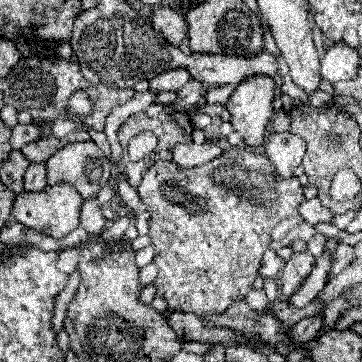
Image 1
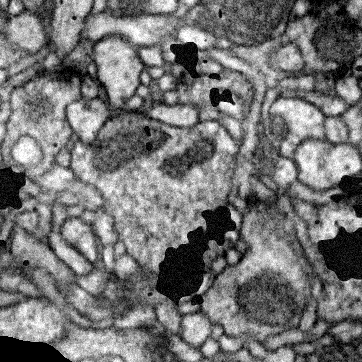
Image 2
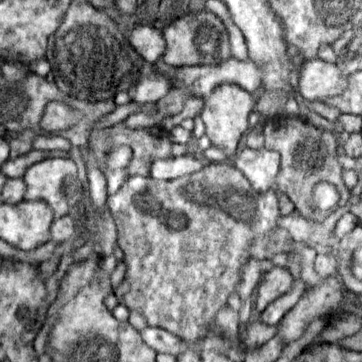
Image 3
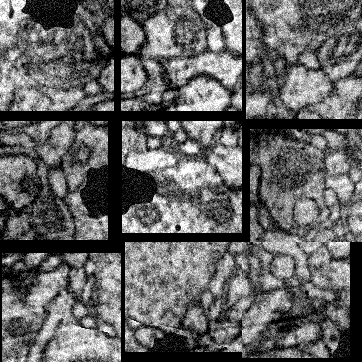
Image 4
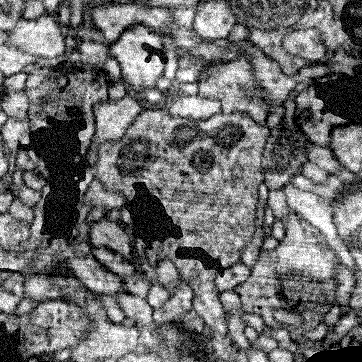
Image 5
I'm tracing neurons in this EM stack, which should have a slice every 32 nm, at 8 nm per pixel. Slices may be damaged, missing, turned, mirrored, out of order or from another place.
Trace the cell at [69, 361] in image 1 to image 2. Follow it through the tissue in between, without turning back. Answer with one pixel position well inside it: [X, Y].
[307, 320]

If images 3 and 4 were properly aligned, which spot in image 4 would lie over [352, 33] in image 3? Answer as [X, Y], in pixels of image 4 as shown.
[334, 41]

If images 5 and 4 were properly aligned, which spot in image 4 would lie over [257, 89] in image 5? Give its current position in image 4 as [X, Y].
[75, 154]

